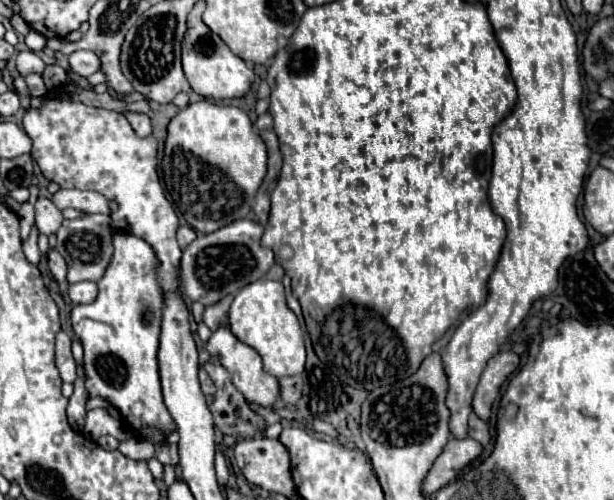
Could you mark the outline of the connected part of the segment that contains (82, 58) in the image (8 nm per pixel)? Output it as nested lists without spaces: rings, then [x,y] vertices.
[[[77,50],[77,52],[73,52],[71,56],[69,56],[69,64],[71,64],[71,72],[75,74],[75,76],[91,76],[93,72],[97,72],[99,70],[99,58],[93,54],[93,52],[89,52],[89,50]]]

